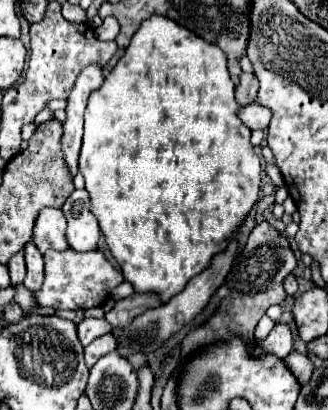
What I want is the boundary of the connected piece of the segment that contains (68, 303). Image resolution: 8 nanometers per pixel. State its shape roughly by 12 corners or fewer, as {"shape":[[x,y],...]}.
{"shape":[[46,251],[42,307],[100,307],[124,279],[102,251]]}

